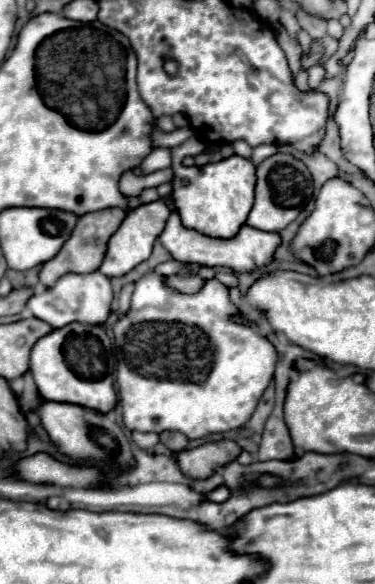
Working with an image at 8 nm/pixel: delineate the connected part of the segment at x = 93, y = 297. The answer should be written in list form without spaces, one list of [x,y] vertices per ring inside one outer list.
[[[92,272],[92,274],[82,274],[82,276],[62,276],[62,280],[58,280],[58,284],[54,288],[44,288],[40,292],[36,292],[30,300],[28,300],[28,310],[32,310],[32,314],[40,320],[46,320],[52,328],[64,328],[70,322],[82,322],[82,324],[94,324],[94,326],[102,326],[112,308],[112,286],[110,280],[106,276],[102,276],[100,272]]]

